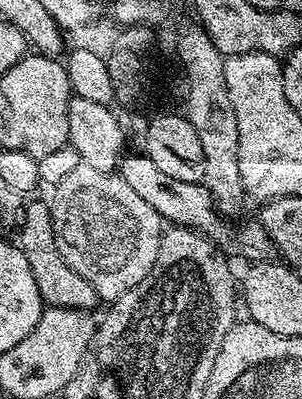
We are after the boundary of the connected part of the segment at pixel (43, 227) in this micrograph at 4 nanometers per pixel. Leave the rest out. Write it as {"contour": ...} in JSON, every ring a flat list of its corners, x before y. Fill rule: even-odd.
{"contour":[[49,201,25,203,20,219,20,229,16,234,17,245,21,246,24,256,28,256,28,268,32,268,32,277,36,280,36,288,40,292,46,306,59,306,73,310,93,311,94,305,100,302,96,288,80,276,80,272,72,272,68,264,60,256,56,248,56,232,52,232,52,212]]}

